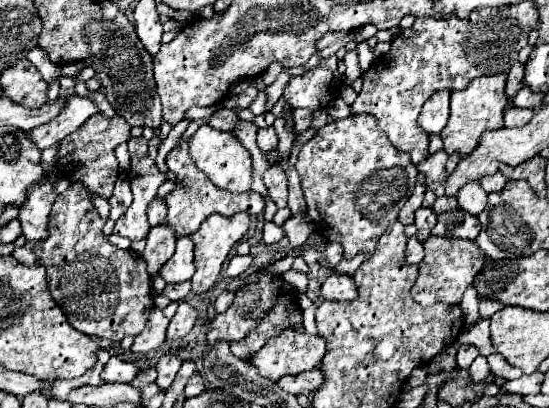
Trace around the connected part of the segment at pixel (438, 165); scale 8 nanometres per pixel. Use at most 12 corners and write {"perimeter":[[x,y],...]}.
{"perimeter":[[436,152],[418,166],[426,186],[436,196],[444,194],[448,178],[446,154]]}

